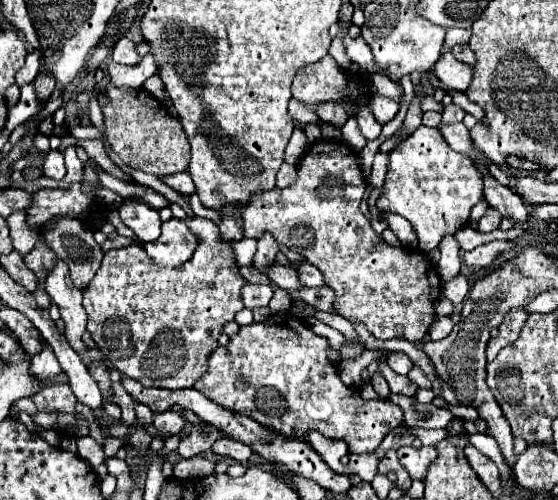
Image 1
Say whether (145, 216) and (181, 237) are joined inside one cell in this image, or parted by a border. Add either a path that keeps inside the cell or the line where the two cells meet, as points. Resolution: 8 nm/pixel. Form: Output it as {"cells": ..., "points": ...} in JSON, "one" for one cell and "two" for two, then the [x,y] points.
{"cells":"two","points":[[140,243],[151,243],[155,240],[158,240],[162,232],[162,222]]}

